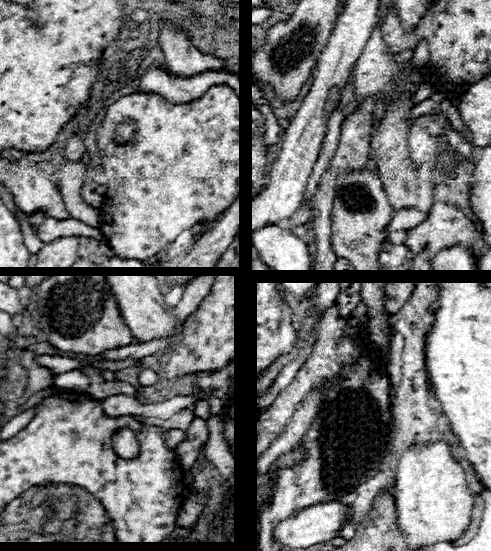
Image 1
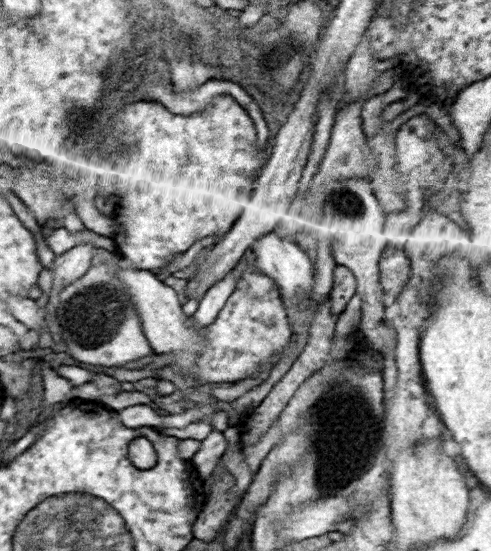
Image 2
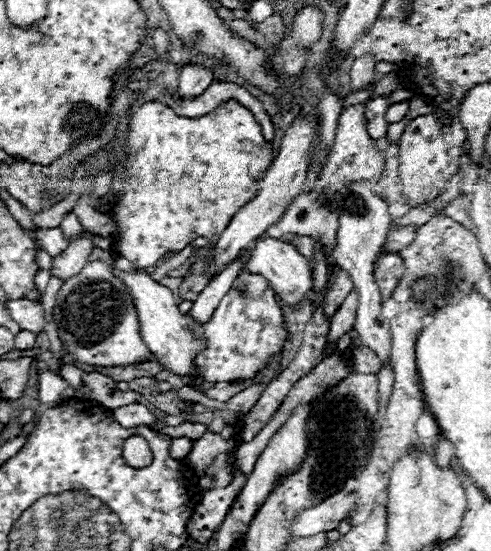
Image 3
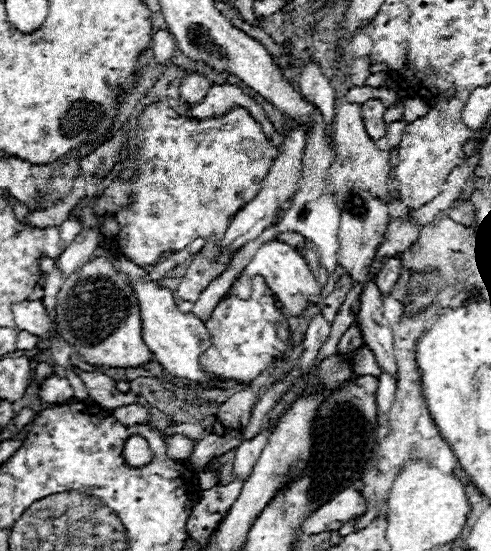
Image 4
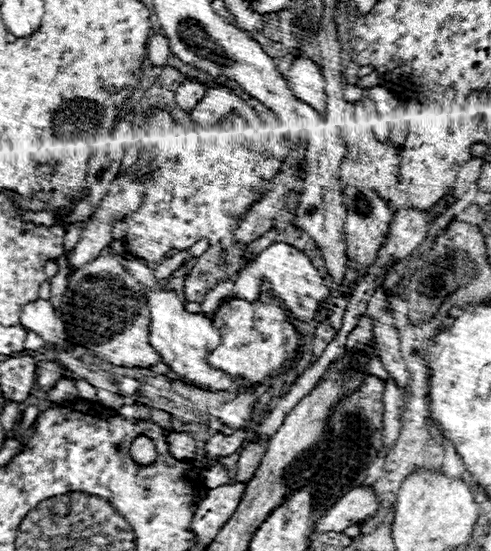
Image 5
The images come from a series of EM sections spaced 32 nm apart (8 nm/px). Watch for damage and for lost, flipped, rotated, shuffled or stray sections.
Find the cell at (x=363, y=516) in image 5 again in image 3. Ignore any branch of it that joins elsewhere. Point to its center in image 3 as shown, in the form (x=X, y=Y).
(x=327, y=517)

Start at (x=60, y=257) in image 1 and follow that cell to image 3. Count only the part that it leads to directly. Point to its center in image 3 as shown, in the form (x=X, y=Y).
(x=73, y=259)

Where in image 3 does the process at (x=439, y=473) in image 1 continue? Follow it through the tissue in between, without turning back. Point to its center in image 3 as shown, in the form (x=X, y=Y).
(x=426, y=506)

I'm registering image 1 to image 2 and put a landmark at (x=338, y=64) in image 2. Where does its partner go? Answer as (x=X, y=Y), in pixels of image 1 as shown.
(x=349, y=59)

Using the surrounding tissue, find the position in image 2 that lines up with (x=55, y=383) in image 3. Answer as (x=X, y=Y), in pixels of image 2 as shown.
(x=60, y=384)

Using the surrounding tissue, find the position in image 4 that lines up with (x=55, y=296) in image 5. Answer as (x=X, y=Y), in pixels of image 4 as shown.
(x=49, y=296)

